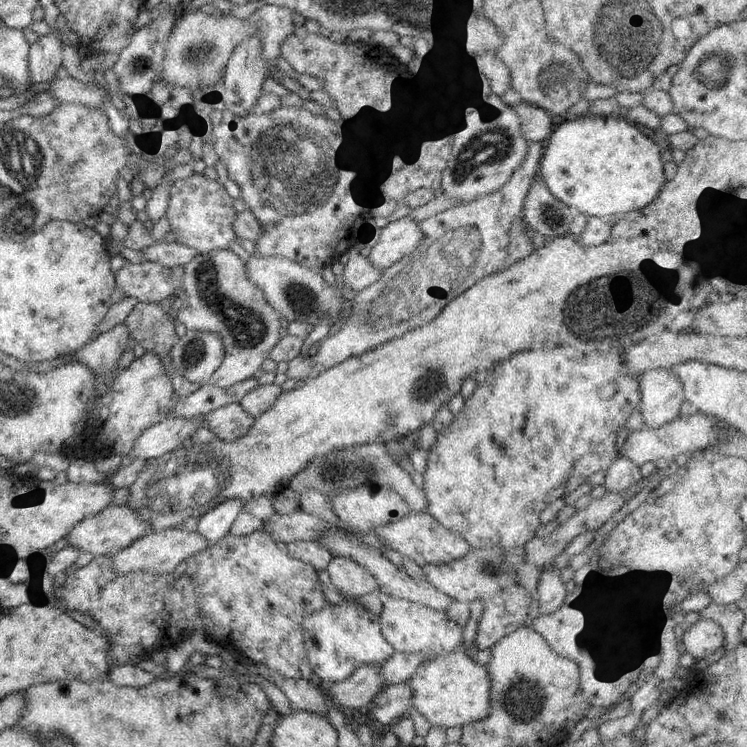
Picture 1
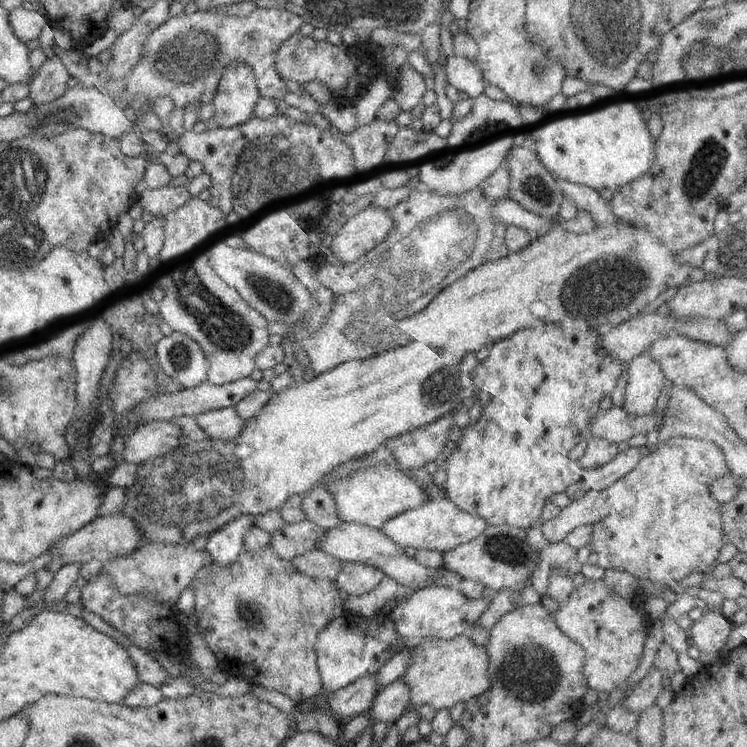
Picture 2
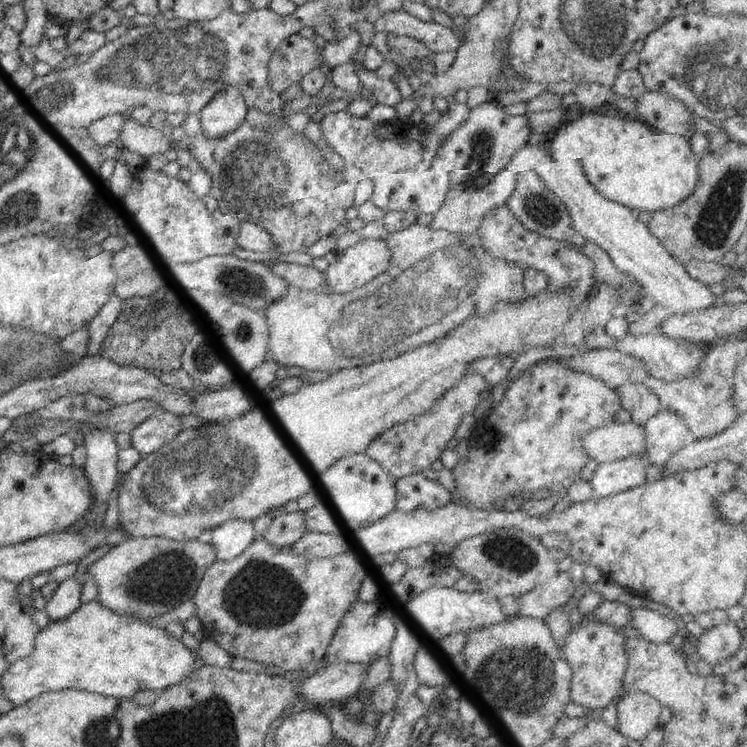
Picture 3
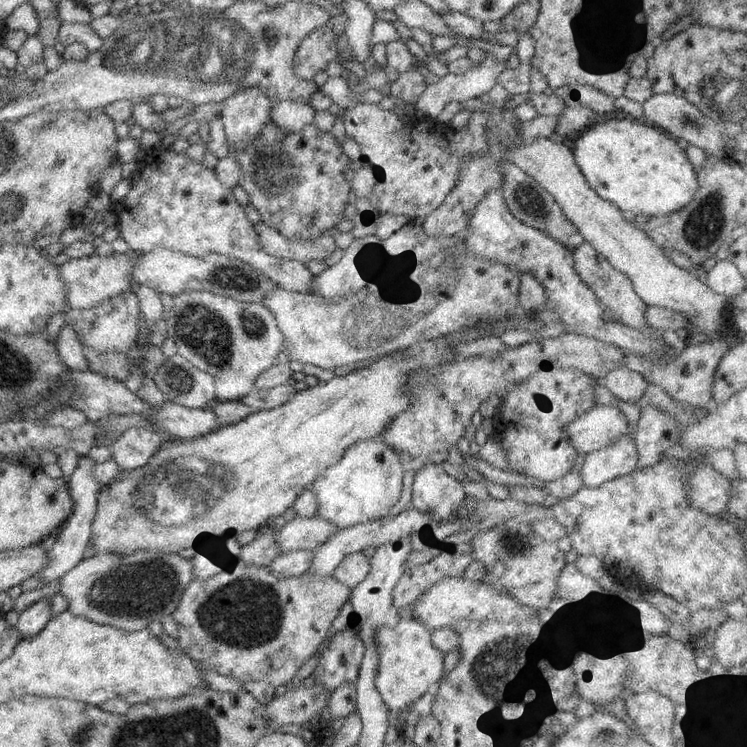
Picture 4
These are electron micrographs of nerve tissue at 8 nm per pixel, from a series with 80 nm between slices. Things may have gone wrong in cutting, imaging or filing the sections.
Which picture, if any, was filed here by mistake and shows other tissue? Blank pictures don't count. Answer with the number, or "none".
none

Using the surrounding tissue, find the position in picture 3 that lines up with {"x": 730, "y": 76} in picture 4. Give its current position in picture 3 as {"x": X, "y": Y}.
{"x": 721, "y": 67}

